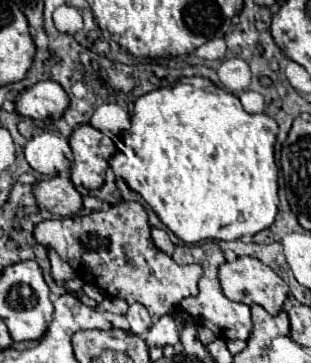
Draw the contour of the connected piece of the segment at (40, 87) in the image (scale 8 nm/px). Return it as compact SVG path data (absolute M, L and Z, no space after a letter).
M40 81L16 99L16 113L36 121L60 119L68 105L70 97L62 85L56 81Z

